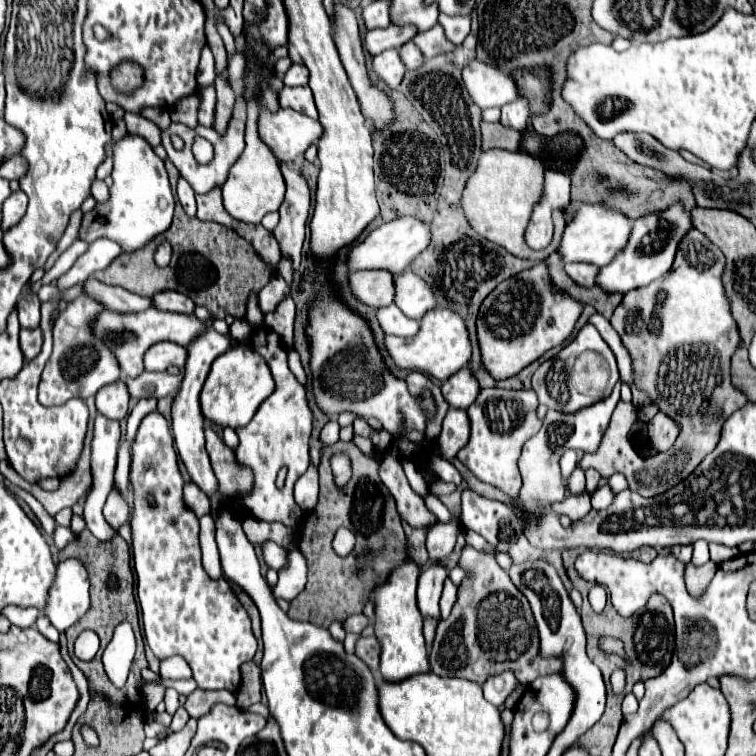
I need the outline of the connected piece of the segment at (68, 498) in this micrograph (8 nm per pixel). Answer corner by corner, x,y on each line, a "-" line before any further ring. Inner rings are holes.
85,448
73,476
61,480
59,492
47,492
47,512
55,516
61,508
73,508
79,502
79,498
83,498
91,490
91,484
91,456

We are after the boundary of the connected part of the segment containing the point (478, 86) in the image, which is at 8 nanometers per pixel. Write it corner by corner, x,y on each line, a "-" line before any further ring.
473,60
463,70
463,80
471,98
483,110
493,108
493,106
501,108
519,98
519,90
513,76
493,64

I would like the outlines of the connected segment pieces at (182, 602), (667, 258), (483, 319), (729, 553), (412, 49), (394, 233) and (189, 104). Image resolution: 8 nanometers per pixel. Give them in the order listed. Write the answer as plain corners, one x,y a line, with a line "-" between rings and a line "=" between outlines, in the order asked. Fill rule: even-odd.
151,412
141,420
133,442
133,460
131,460
131,482
135,490
135,512
131,518
133,528
133,560
137,572
137,596
143,610
143,630
145,640
153,654
163,660
173,654
181,654
203,690
229,690
237,692
241,674
239,666
255,656
257,640
251,632
251,620
233,594
225,578
211,580
201,566
201,548
199,548
199,520
183,504
183,478
177,468
177,454
173,450
173,436
169,424
161,412
-
153,494
157,500
155,508
149,508
145,498
=
673,202
665,210
653,210
637,218
637,222
633,224
629,246
625,246
625,250
621,250
621,254
617,254
617,258
609,266
601,268
597,284
607,292
629,292
633,288
647,286
649,282
661,278
671,270
677,248
691,228
691,210
685,208
683,202
=
545,262
535,264
517,276
503,280
481,304
477,336
483,354
483,366
495,380
519,374
547,350
563,344
583,312
583,302
553,286
=
709,544
709,550
711,550
711,560
715,564
721,564
725,560
733,560
739,556
739,548
727,548
721,544
=
407,42
407,46
403,46
399,52
401,52
401,56
403,56
403,62
405,62
407,70
421,68
421,66
423,66
423,62
425,62
425,58
423,58
421,50
419,50
413,42
=
403,216
397,220
391,220
379,228
375,228
365,242
353,246
349,250
347,262
351,270
373,270
373,268
385,268
385,270
393,270
393,272
401,272
407,270
411,266
411,262
431,244
431,232
429,226
425,222
421,222
419,218
413,216
=
189,96
189,98
181,98
177,102
177,106
171,110
171,120
187,124
187,126
195,126
197,122
197,98

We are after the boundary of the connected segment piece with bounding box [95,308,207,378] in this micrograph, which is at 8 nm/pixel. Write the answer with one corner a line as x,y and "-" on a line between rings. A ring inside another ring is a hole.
157,308
147,310
143,314
119,314
119,312
105,310
95,322
95,334
107,346
111,346
111,350
117,354
117,360
121,362
121,372
125,378
137,378
141,372
145,372
143,356
153,344
169,340
181,346
189,346
203,332
207,332
207,326
195,314
175,314
175,312
163,312

